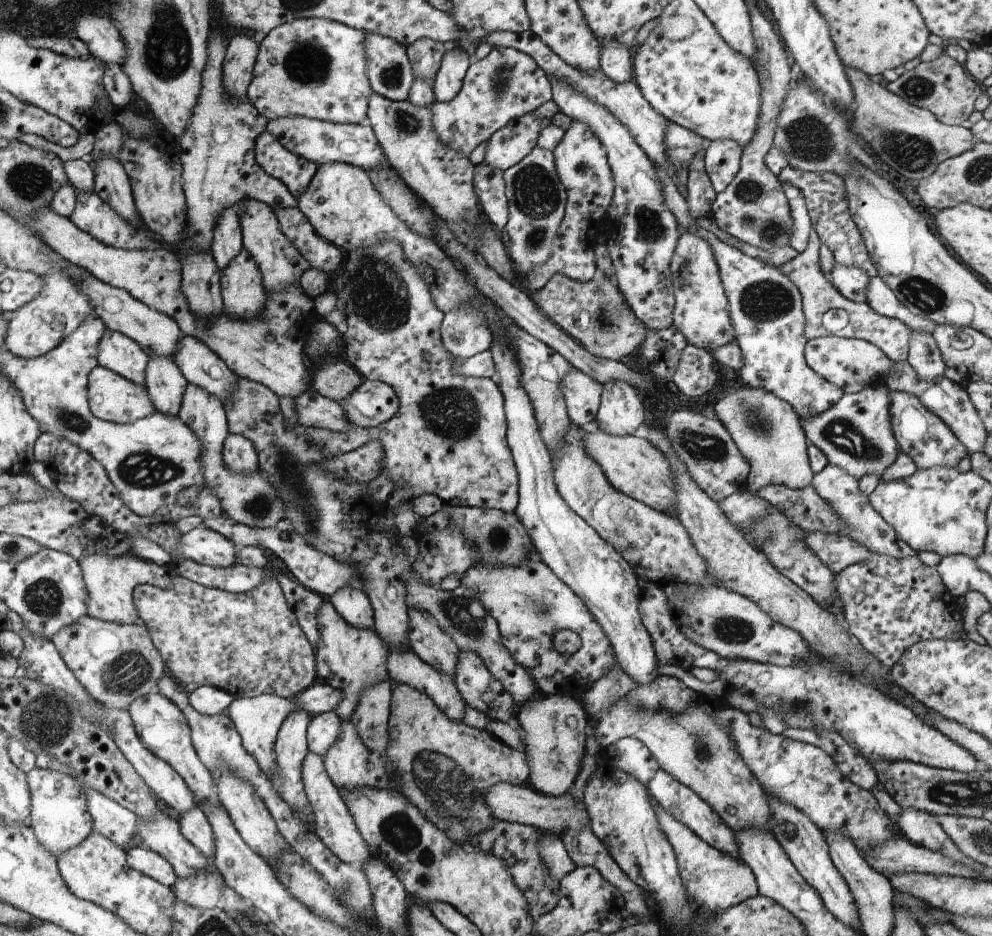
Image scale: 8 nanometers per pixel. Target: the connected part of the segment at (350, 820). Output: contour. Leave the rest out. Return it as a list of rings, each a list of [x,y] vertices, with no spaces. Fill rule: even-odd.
[[[308,753],[303,762],[302,772],[307,797],[311,806],[315,808],[313,814],[316,824],[315,833],[323,839],[328,850],[331,850],[332,854],[335,854],[342,862],[352,864],[353,861],[360,861],[364,864],[373,855],[372,850],[360,834],[355,819],[339,793],[340,790],[328,776],[323,757],[316,753]]]

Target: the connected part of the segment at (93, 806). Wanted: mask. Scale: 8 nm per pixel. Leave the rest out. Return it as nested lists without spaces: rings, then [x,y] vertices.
[[[82,782],[80,784],[87,792],[87,807],[94,819],[94,832],[112,839],[112,842],[124,850],[132,848],[131,844],[135,841],[135,834],[138,833],[136,830],[138,816],[120,806],[120,803],[89,789]]]

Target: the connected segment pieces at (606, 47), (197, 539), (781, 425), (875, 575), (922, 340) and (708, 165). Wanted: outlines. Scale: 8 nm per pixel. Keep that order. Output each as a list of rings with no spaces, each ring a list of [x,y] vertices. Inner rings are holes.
[[[604,41],[600,48],[599,68],[606,76],[617,83],[633,80],[633,50],[618,41]]]
[[[198,526],[181,536],[179,546],[172,558],[182,555],[185,559],[192,559],[201,565],[213,567],[231,567],[236,564],[238,549],[231,539],[212,530],[211,527]]]
[[[722,384],[722,396],[716,402],[714,410],[750,465],[746,484],[748,491],[757,493],[768,485],[803,489],[811,484],[815,474],[809,463],[807,436],[804,434],[800,414],[791,403],[763,388],[748,385],[736,388]]]
[[[874,553],[862,562],[847,566],[834,575],[835,590],[842,604],[844,625],[847,632],[860,646],[874,655],[890,670],[900,660],[907,648],[918,641],[930,639],[954,639],[965,636],[963,616],[958,602],[948,592],[939,572],[920,561],[917,555],[897,559]]]
[[[911,330],[907,361],[918,373],[919,378],[925,381],[935,382],[935,378],[942,378],[947,367],[933,334],[926,331]]]
[[[732,139],[713,140],[705,150],[705,169],[717,193],[726,189],[738,176],[739,169],[742,168],[742,154],[743,146]]]

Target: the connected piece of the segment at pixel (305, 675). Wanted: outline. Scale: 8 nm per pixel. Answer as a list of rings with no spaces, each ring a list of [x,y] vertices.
[[[173,569],[172,584],[172,588],[148,583],[140,585],[136,589],[135,606],[140,621],[151,631],[151,638],[160,649],[170,675],[180,682],[185,691],[191,693],[208,685],[222,689],[234,698],[257,697],[268,693],[292,699],[314,684],[317,671],[317,666],[314,666],[314,648],[310,646],[295,612],[290,610],[290,604],[274,577],[266,577],[248,593],[236,594],[216,587],[191,585]]]

